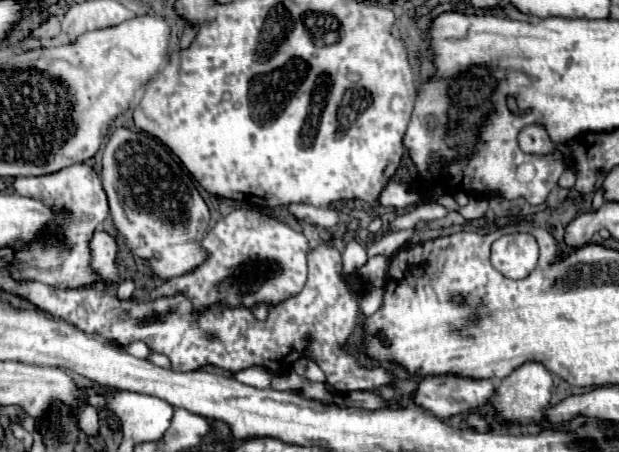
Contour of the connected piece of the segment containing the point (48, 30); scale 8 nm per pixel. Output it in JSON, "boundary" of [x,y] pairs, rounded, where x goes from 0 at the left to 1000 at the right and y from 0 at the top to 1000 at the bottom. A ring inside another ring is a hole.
{"boundary":[[[81,38],[74,51],[68,51],[61,64],[52,69],[52,82],[71,86],[71,82],[87,82],[94,73],[97,73],[97,46],[94,46],[94,38]]]}

